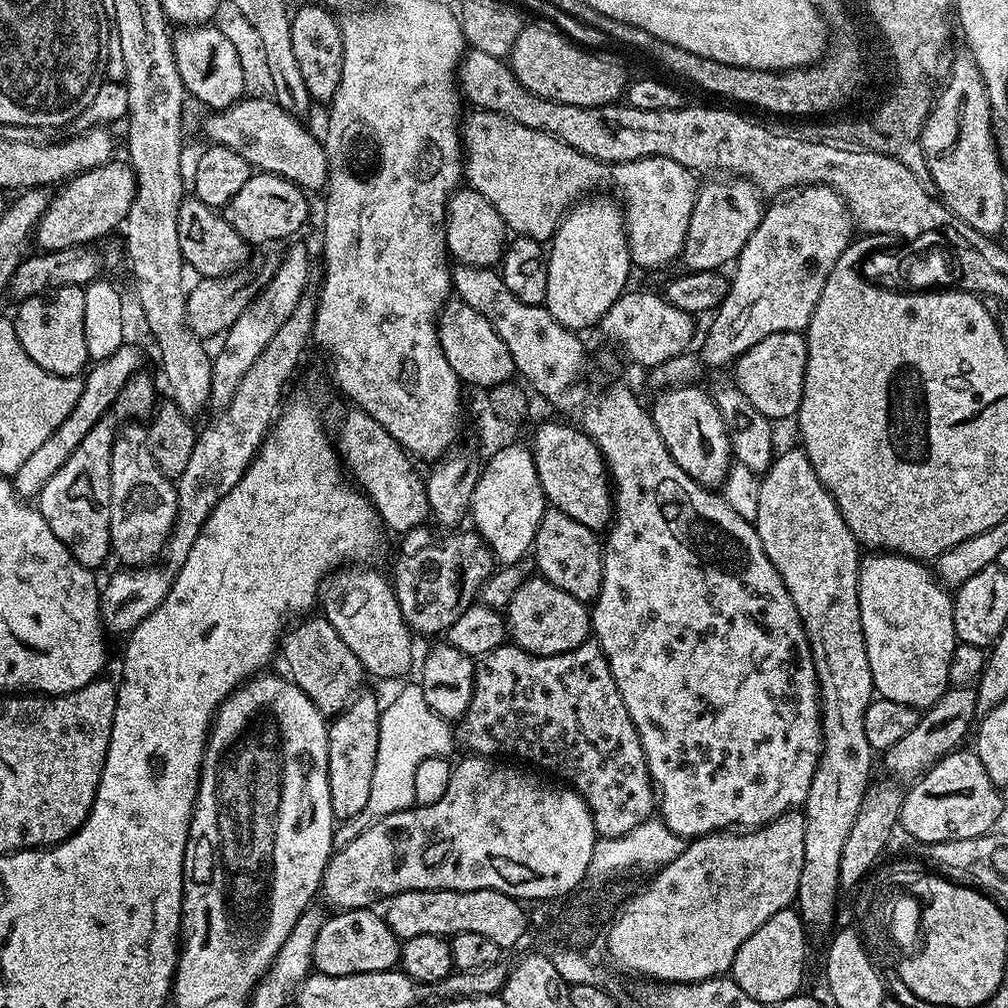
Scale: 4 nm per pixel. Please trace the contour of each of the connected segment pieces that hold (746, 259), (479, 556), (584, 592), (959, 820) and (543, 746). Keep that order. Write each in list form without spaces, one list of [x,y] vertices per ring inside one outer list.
[[[806,184],[803,188],[795,189],[787,194],[781,195],[779,198],[773,199],[771,203],[765,207],[764,217],[760,219],[760,225],[754,230],[754,234],[750,234],[746,246],[742,246],[740,257],[734,261],[736,273],[733,274],[732,280],[730,276],[730,283],[727,285],[724,300],[720,303],[719,308],[715,309],[714,315],[711,317],[711,319],[713,318],[712,325],[709,326],[708,333],[704,336],[704,345],[700,348],[701,361],[695,356],[695,351],[692,350],[684,352],[678,358],[670,358],[670,362],[662,362],[647,373],[649,386],[652,387],[652,390],[663,390],[669,386],[695,385],[697,381],[699,381],[696,379],[704,372],[704,364],[709,364],[710,367],[716,368],[712,370],[720,370],[723,369],[720,368],[723,364],[725,364],[725,366],[731,365],[742,353],[746,350],[750,350],[750,346],[754,346],[754,342],[762,342],[762,338],[770,338],[770,334],[778,334],[779,332],[804,332],[814,312],[814,306],[818,304],[818,294],[822,294],[822,286],[826,286],[826,278],[830,276],[830,270],[834,270],[838,258],[846,251],[853,239],[854,221],[852,213],[849,212],[844,199],[841,198],[833,188],[827,188],[825,184]]]
[[[475,530],[469,532],[457,531],[455,534],[444,534],[441,540],[436,540],[433,544],[424,544],[421,548],[416,548],[413,552],[404,552],[396,560],[396,569],[390,572],[390,583],[396,592],[398,606],[402,610],[402,618],[406,618],[408,627],[413,633],[428,636],[431,632],[447,633],[448,627],[477,599],[480,587],[488,580],[488,575],[492,572],[494,557],[487,542],[480,537],[480,533]]]
[[[549,507],[542,514],[542,522],[538,522],[535,556],[539,575],[558,586],[558,590],[566,590],[566,594],[574,594],[574,598],[585,602],[595,601],[602,586],[604,553],[601,537],[593,529],[574,522],[570,514]]]
[[[964,751],[949,752],[937,760],[911,785],[912,789],[904,792],[899,827],[905,828],[921,846],[987,836],[999,825],[996,823],[1004,808],[1001,789],[986,774],[986,766],[982,766],[975,751]]]
[[[595,638],[589,640],[582,646],[570,650],[566,654],[554,654],[553,656],[535,656],[529,652],[524,652],[511,642],[505,642],[500,647],[490,650],[485,656],[479,657],[475,661],[472,674],[472,697],[470,704],[461,714],[459,720],[454,724],[454,740],[457,745],[465,748],[464,752],[473,756],[487,756],[493,758],[510,758],[517,756],[520,760],[529,760],[532,764],[537,764],[537,769],[567,782],[576,789],[576,793],[584,798],[588,803],[588,808],[592,812],[592,821],[596,827],[597,837],[606,836],[618,837],[634,830],[642,822],[646,822],[653,815],[654,809],[658,804],[658,797],[655,788],[652,787],[652,779],[648,773],[648,763],[642,750],[642,742],[638,738],[638,730],[622,702],[622,694],[618,694],[614,674],[610,674],[610,666],[604,651],[600,649],[600,643]]]

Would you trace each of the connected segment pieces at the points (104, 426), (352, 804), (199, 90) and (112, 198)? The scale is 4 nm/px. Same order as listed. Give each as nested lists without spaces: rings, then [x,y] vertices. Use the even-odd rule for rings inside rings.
[[[108,418],[93,426],[82,442],[69,456],[69,460],[57,470],[41,490],[38,507],[46,526],[54,530],[58,542],[62,542],[82,562],[82,566],[96,570],[112,552],[110,538],[110,466],[112,443],[117,429]]]
[[[363,692],[328,725],[330,806],[337,821],[354,818],[354,814],[366,806],[366,798],[370,798],[370,781],[374,779],[374,758],[378,756],[378,726],[382,704],[370,693]]]
[[[184,26],[175,33],[176,65],[191,99],[201,100],[208,110],[223,110],[245,95],[244,64],[235,42],[222,29],[212,27]]]
[[[113,158],[107,164],[71,177],[60,190],[57,196],[53,195],[49,199],[48,209],[36,223],[34,244],[37,244],[35,247],[41,252],[88,246],[96,242],[92,240],[110,235],[115,228],[117,231],[128,217],[128,211],[134,202],[136,176],[131,164],[123,159]]]

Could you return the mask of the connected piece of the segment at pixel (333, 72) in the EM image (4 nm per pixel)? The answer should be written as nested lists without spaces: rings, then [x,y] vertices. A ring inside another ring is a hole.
[[[323,3],[304,4],[291,13],[290,43],[294,45],[294,59],[298,62],[298,70],[306,81],[306,90],[313,101],[331,102],[338,90],[338,82],[342,82],[342,30],[337,13]]]

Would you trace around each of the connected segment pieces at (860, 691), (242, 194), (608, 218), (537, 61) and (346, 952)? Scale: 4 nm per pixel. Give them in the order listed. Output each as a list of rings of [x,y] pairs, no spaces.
[[[795,447],[789,452],[782,453],[781,456],[779,453],[768,467],[768,471],[759,477],[758,514],[754,523],[758,538],[762,538],[762,550],[766,550],[766,558],[770,558],[774,570],[778,570],[798,610],[800,621],[804,624],[808,645],[812,651],[816,681],[820,687],[822,747],[820,761],[810,782],[810,790],[802,805],[806,850],[794,901],[801,920],[812,929],[826,927],[836,916],[836,895],[841,895],[842,892],[840,887],[842,846],[846,846],[846,838],[854,826],[854,818],[858,818],[858,810],[873,779],[871,776],[874,750],[870,742],[866,742],[864,715],[866,706],[874,699],[874,689],[858,602],[862,548],[856,543],[850,526],[846,526],[834,498],[828,493],[826,486],[822,486],[818,474],[814,474],[814,466],[810,466],[810,458],[804,453],[803,447]]]
[[[257,171],[246,182],[246,186],[242,186],[242,190],[238,190],[238,194],[234,194],[234,198],[230,198],[230,202],[224,205],[222,215],[228,221],[228,225],[249,245],[272,244],[275,240],[284,240],[287,236],[294,235],[307,222],[308,200],[304,196],[307,196],[305,189],[291,184],[285,176]]]
[[[592,194],[573,204],[552,235],[546,255],[548,277],[544,307],[562,326],[573,330],[595,329],[606,310],[610,310],[629,287],[628,271],[634,268],[628,253],[621,205],[608,194]]]
[[[525,23],[522,34],[518,34],[518,42],[514,42],[512,47],[510,67],[526,90],[570,106],[617,103],[630,83],[630,76],[624,73],[618,61],[607,60],[596,52],[579,48],[574,41],[567,40],[558,29],[548,24]]]
[[[349,908],[329,915],[318,938],[314,938],[312,967],[322,974],[366,974],[386,972],[400,963],[400,937],[390,930],[387,919],[372,908]]]

